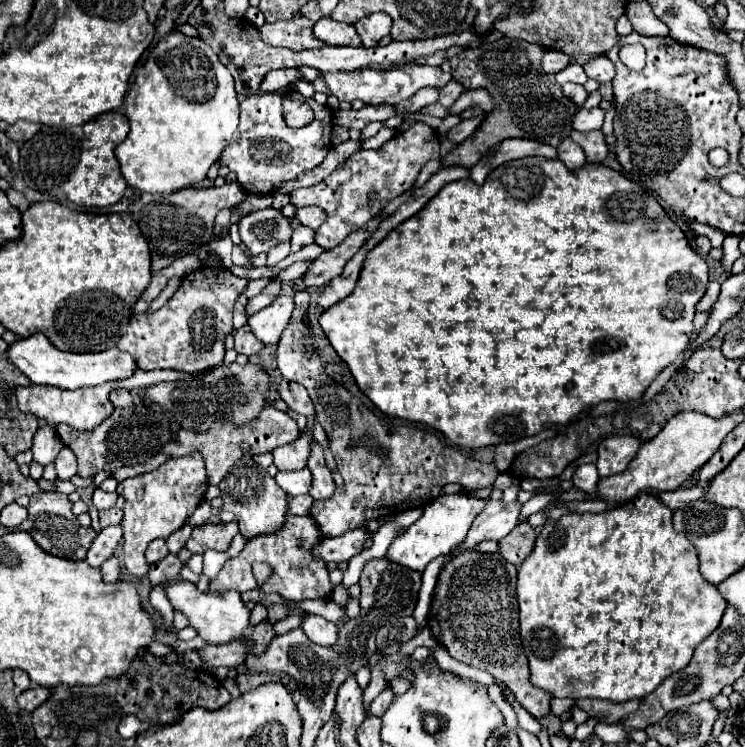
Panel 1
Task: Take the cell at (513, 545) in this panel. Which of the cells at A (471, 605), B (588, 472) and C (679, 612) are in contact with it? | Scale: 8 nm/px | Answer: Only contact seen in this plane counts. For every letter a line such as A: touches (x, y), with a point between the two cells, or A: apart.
A: touches (506, 559)
B: apart
C: touches (530, 551)

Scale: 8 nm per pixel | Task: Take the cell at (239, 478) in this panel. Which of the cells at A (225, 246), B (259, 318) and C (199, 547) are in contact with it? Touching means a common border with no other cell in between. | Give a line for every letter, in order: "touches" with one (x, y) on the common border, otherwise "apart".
A: apart
B: apart
C: touches (237, 525)

